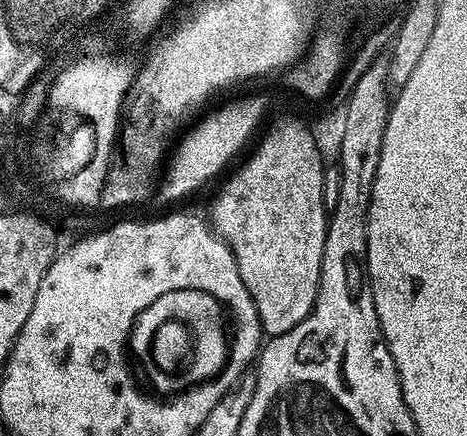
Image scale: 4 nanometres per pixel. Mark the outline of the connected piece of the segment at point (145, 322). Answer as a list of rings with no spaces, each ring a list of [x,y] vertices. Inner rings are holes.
[[[185,288],[184,290],[173,289],[172,292],[162,293],[148,308],[145,308],[135,318],[134,328],[128,338],[128,347],[145,357],[151,352],[152,340],[157,334],[157,330],[169,321],[180,321],[188,326],[193,339],[194,350],[186,361],[184,370],[167,372],[162,369],[152,367],[151,382],[152,389],[163,396],[170,396],[178,393],[182,389],[188,389],[192,385],[200,382],[208,382],[218,377],[227,365],[230,355],[229,334],[225,332],[223,324],[223,314],[225,318],[225,308],[215,295],[201,291],[201,289]]]

